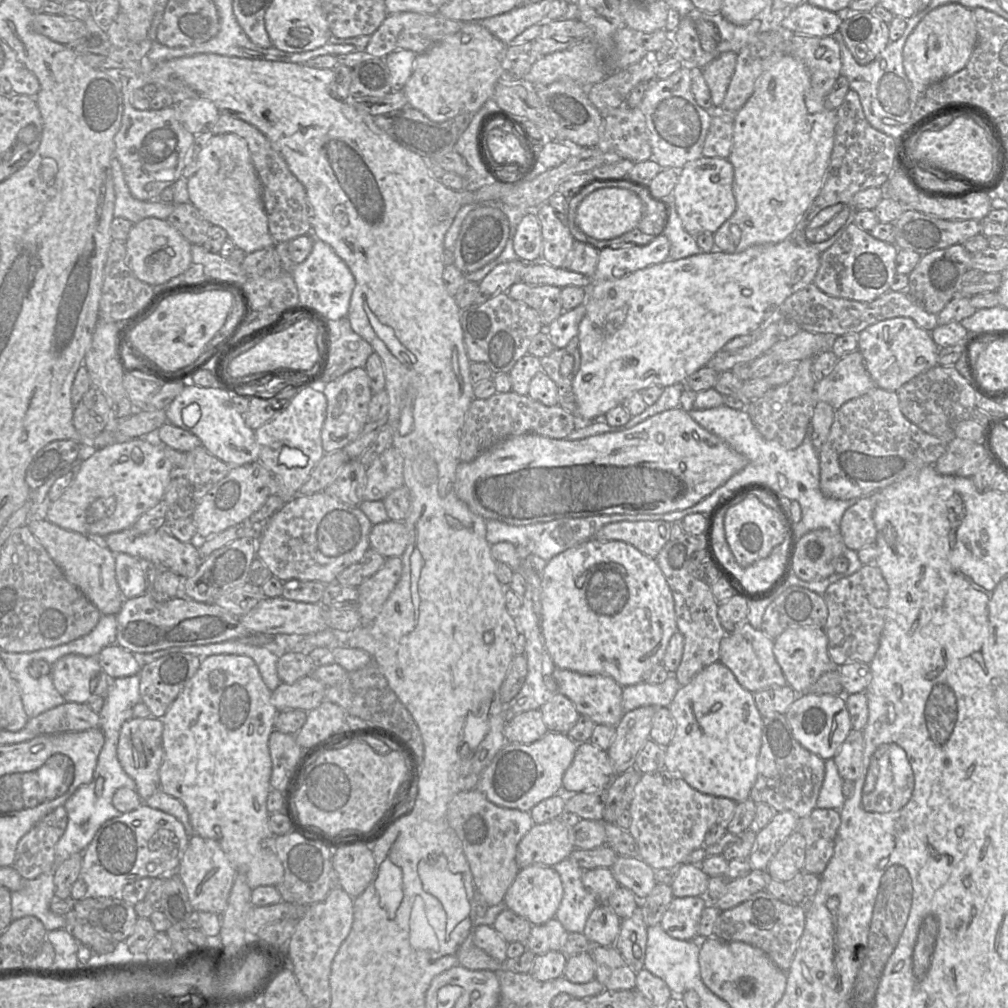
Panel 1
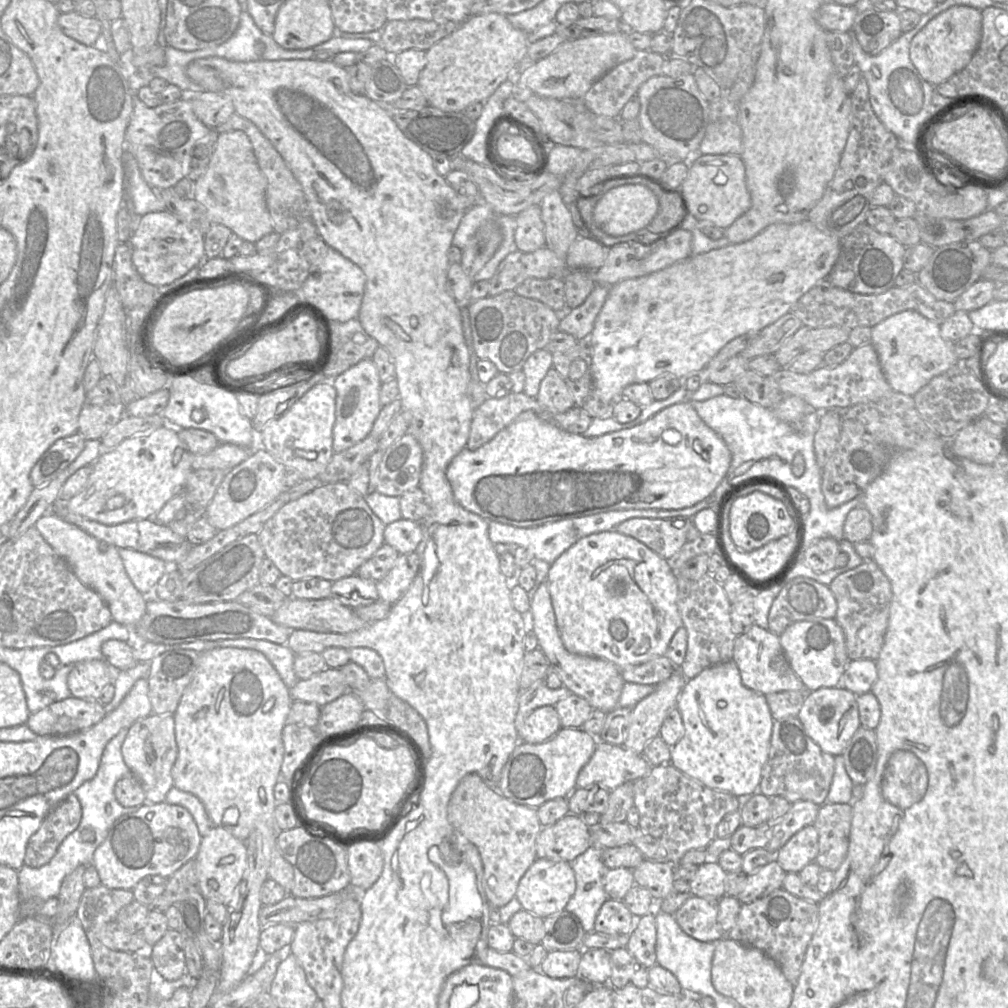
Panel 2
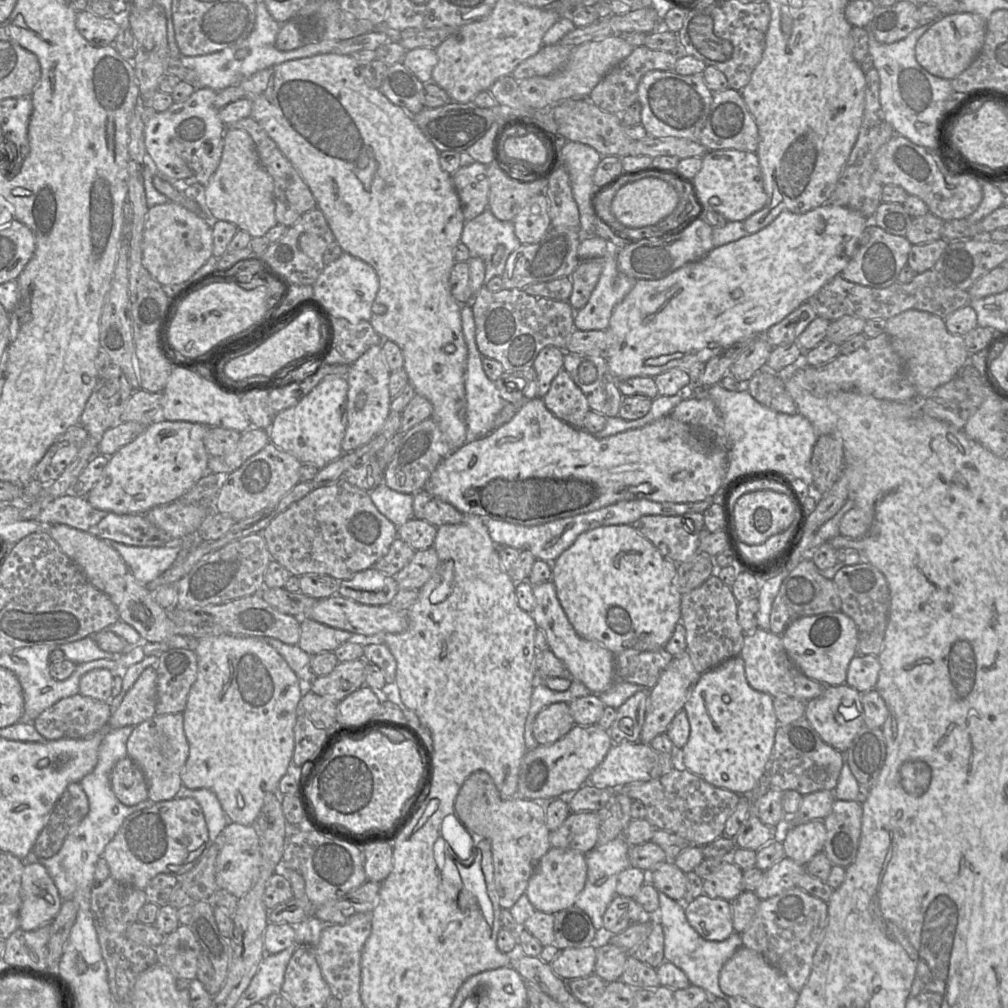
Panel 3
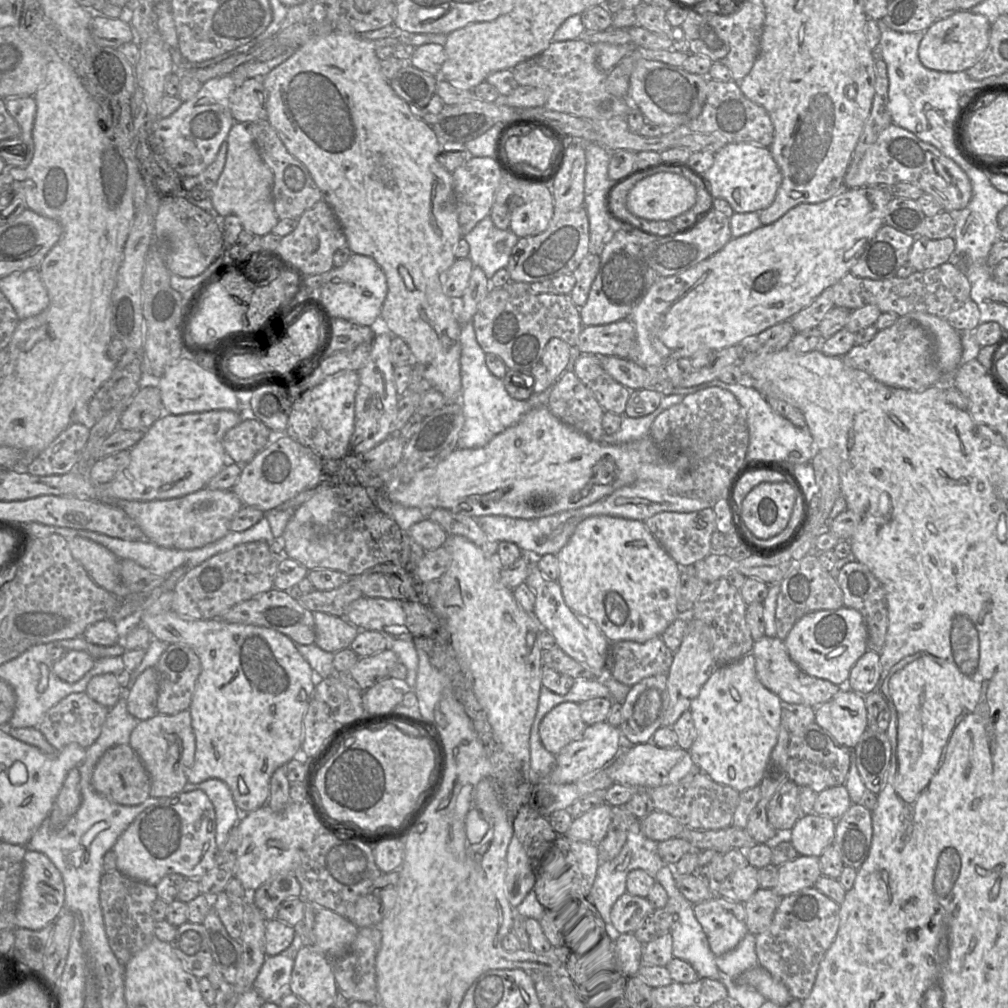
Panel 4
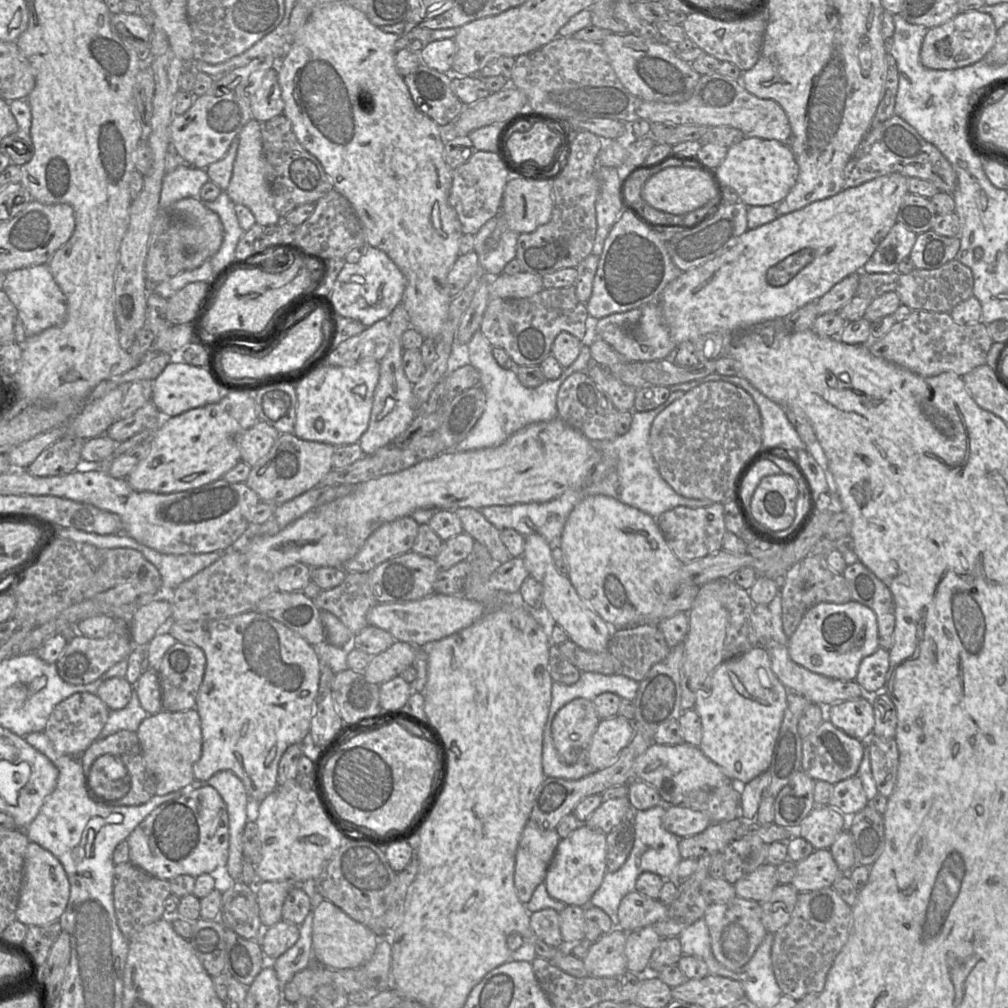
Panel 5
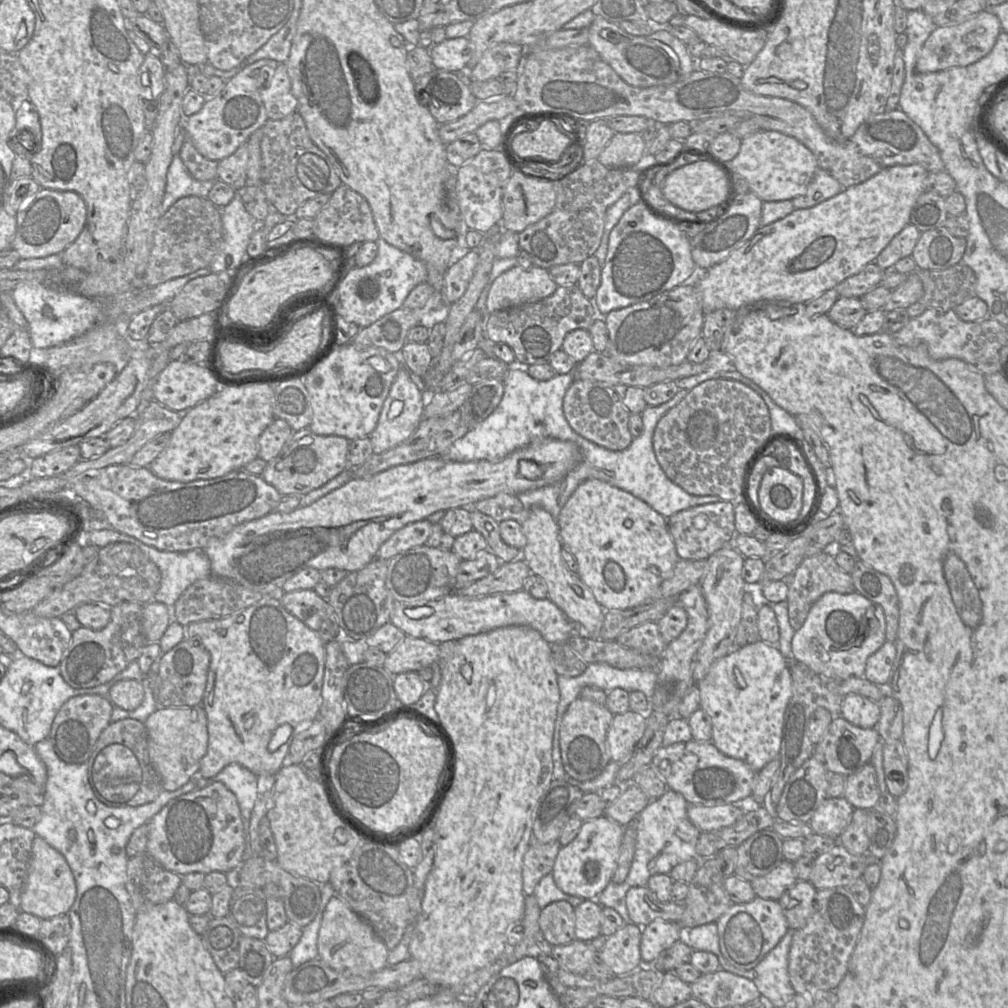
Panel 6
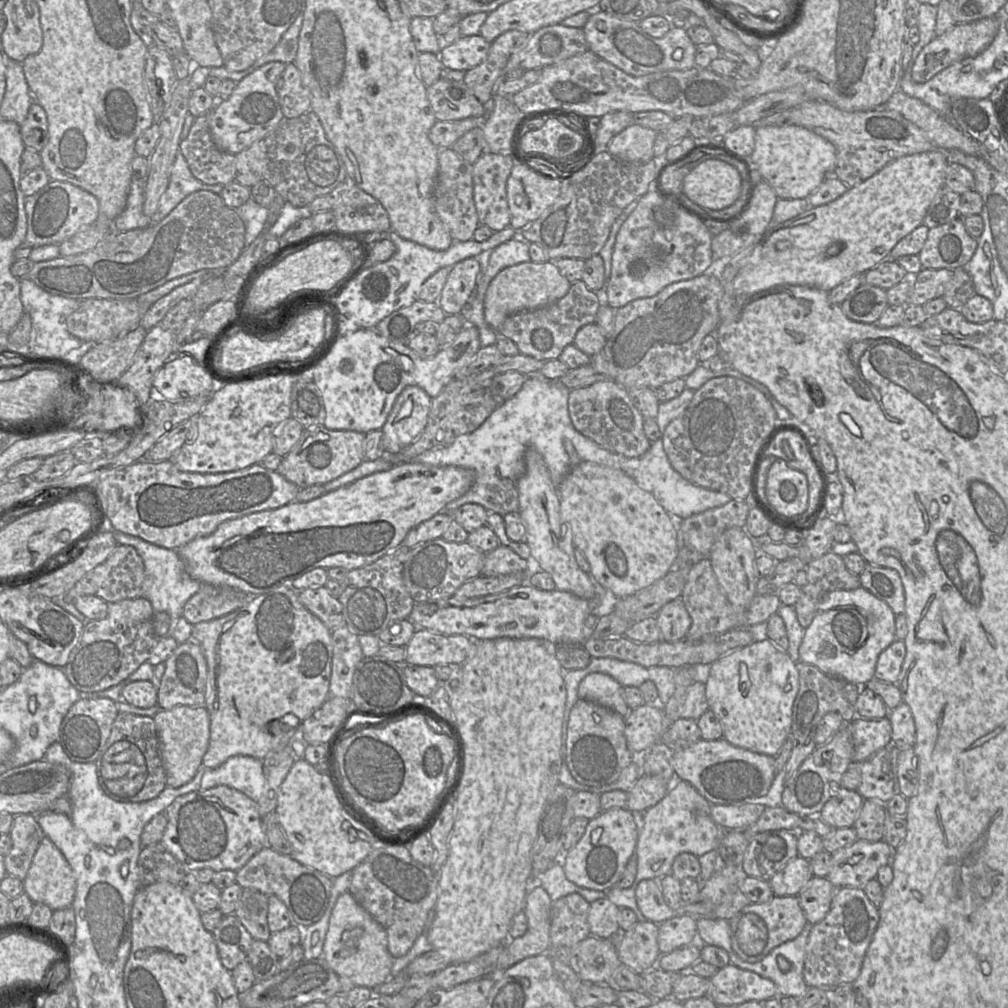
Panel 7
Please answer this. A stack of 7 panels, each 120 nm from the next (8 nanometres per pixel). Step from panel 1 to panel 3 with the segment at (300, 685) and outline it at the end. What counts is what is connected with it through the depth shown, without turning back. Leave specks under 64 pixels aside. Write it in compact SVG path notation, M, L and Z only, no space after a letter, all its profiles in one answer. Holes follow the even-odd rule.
M365 658L338 663L330 674L317 677L305 687L317 695L340 702L365 685L368 663Z

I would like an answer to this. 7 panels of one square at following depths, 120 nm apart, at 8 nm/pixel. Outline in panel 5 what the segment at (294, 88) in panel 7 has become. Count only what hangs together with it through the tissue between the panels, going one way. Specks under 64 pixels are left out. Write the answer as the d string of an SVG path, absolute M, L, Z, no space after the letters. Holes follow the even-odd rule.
M272 67L265 73L260 87L250 98L250 107L253 118L258 122L265 122L283 114L285 103L276 68Z

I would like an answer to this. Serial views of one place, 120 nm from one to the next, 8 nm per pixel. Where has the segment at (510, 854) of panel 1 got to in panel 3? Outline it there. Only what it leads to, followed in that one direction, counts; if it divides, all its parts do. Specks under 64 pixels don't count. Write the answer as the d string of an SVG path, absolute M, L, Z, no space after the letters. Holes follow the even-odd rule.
M478 770L462 784L454 809L454 814L468 831L490 841L498 902L502 909L509 910L525 894L528 881L540 859L551 848L545 803L520 796L503 799L492 777Z

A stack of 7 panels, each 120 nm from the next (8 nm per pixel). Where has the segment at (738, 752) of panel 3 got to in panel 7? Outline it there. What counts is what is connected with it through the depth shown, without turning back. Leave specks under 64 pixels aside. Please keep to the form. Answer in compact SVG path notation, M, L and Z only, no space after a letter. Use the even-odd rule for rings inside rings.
M768 638L715 660L705 683L707 703L720 720L723 738L734 746L768 756L776 756L790 736L792 707L798 690L796 663Z

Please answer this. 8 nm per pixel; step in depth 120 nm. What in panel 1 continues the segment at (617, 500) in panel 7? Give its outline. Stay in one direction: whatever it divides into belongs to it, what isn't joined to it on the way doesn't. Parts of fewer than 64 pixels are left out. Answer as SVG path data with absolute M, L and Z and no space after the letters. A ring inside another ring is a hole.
M589 539L584 543L570 548L547 562L541 575L541 618L540 629L545 648L555 667L575 671L587 675L607 675L621 686L644 682L647 674L660 663L666 653L672 635L678 631L674 609L674 598L667 580L655 559L645 555L637 548L623 541L599 541Z

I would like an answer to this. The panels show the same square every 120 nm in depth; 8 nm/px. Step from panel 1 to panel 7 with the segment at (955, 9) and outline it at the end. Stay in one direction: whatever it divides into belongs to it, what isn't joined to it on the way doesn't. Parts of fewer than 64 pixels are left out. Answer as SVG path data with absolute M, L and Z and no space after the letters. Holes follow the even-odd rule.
M987 17L971 23L956 24L944 34L935 35L917 56L911 71L912 79L917 83L925 83L955 62L977 56L992 43L997 31L997 17Z

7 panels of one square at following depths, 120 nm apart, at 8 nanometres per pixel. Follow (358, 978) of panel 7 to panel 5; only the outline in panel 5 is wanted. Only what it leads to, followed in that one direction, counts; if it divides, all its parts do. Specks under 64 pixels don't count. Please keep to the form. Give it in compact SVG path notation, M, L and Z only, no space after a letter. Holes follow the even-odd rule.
M324 899L315 909L312 924L313 959L330 969L355 969L362 967L374 955L377 935L355 921L339 907Z

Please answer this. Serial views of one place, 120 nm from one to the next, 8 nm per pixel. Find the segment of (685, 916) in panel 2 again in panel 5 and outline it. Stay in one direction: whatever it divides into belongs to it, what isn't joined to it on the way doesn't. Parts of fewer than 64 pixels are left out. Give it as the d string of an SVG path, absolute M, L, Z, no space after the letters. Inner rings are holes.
M734 898L725 903L711 903L705 910L705 920L711 938L712 952L724 967L738 971L747 964L767 935L762 923L761 904L754 900Z

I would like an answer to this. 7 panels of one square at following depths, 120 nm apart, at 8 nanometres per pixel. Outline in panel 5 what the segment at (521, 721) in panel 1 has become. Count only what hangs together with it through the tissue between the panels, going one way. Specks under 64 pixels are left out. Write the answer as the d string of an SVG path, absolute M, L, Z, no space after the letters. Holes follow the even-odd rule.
M585 698L573 699L556 713L551 732L562 762L567 765L587 762L591 740L599 722L593 702Z

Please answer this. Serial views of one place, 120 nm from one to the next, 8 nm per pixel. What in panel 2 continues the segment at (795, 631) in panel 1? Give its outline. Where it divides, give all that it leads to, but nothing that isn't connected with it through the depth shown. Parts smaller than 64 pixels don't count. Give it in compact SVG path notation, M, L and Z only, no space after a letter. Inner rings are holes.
M814 619L791 624L780 636L781 646L788 662L803 682L806 691L839 686L850 659L845 636L835 619Z

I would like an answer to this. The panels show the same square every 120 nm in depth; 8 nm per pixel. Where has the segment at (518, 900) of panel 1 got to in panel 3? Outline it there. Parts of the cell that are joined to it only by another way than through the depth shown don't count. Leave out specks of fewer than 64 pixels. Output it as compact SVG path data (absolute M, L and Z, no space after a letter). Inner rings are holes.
M551 847L540 859L530 877L525 894L536 911L556 914L574 906L576 898L585 886L586 878L585 854L576 850Z

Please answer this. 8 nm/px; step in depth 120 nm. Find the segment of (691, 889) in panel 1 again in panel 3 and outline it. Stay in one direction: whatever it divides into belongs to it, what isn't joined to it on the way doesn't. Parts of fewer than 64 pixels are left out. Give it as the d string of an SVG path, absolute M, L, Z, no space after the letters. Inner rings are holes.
M724 860L713 874L703 880L703 893L731 902L744 890L742 875L742 869L730 860Z

